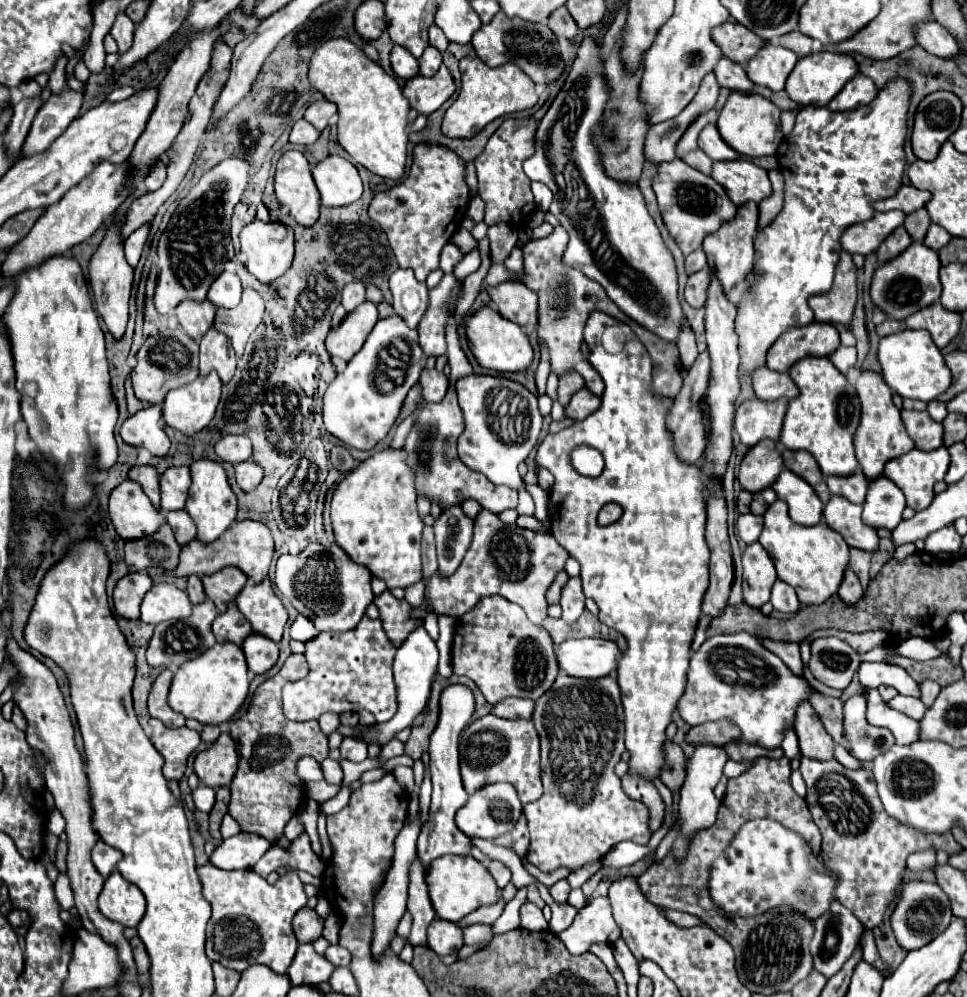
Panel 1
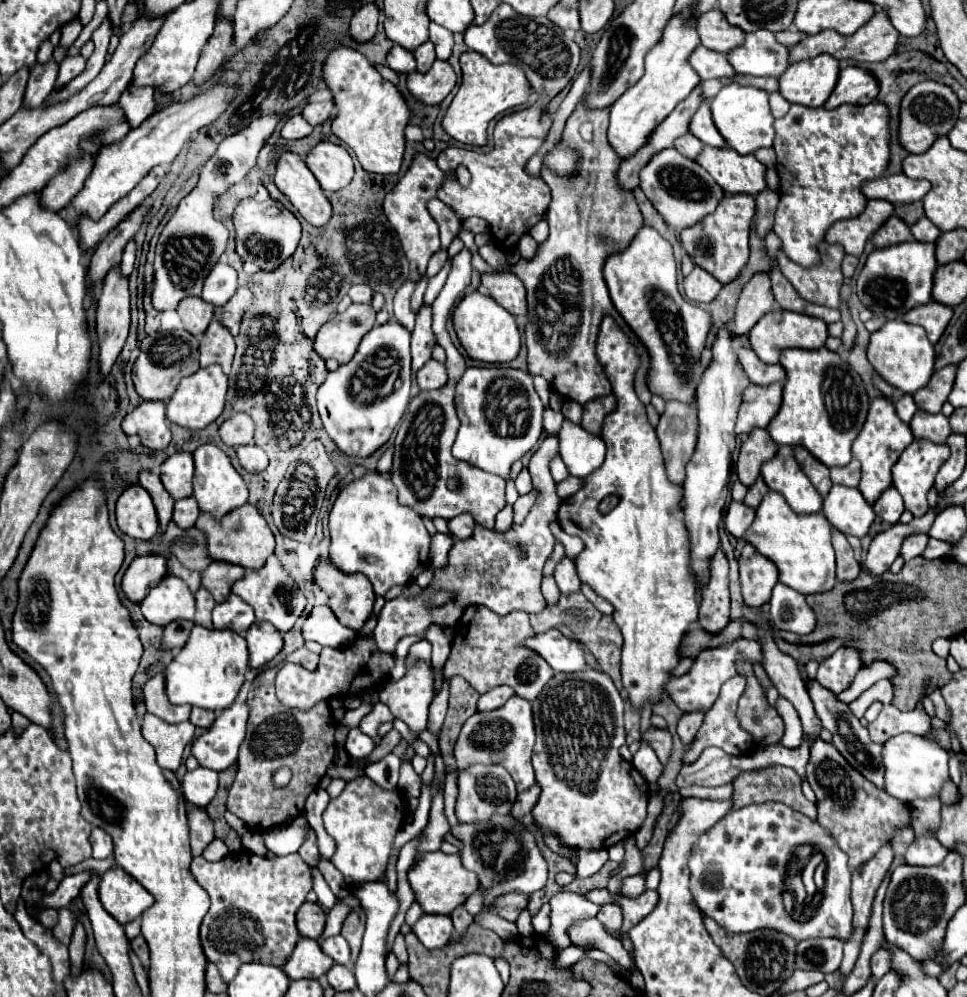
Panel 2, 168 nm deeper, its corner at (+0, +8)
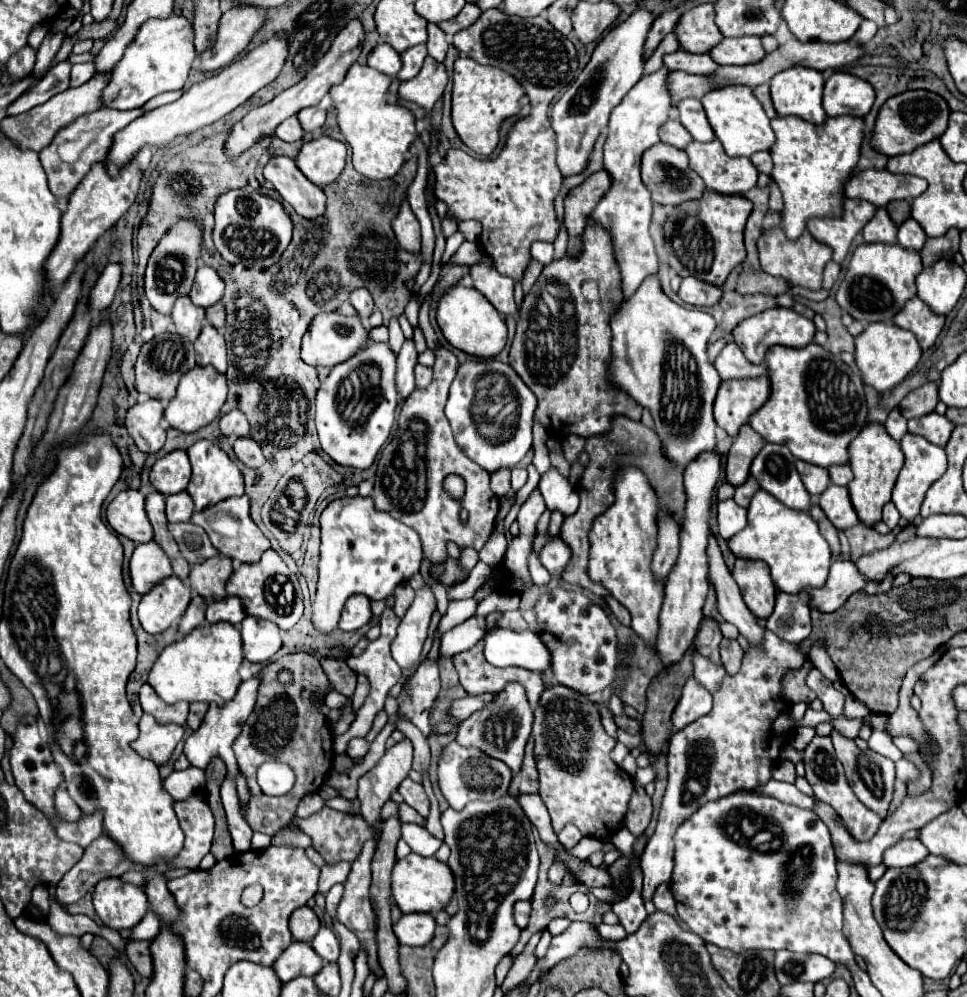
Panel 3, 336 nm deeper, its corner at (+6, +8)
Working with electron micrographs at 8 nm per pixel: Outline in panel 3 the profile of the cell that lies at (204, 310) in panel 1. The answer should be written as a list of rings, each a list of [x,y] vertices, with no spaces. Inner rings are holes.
[[[179,297],[175,301],[171,317],[177,325],[177,333],[187,337],[189,341],[195,341],[199,337],[203,321],[205,321],[205,309],[193,305],[193,301],[189,297]]]

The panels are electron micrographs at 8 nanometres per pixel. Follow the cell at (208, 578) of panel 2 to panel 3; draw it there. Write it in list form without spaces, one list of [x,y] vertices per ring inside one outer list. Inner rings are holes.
[[[217,555],[217,557],[211,557],[211,559],[195,565],[191,569],[189,583],[197,595],[205,597],[207,601],[217,601],[227,595],[225,585],[229,581],[231,573],[233,573],[231,559]]]

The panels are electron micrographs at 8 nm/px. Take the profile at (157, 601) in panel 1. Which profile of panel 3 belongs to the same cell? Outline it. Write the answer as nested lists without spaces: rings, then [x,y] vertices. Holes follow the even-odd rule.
[[[171,575],[141,597],[139,621],[145,631],[161,633],[181,619],[189,601],[191,587]]]

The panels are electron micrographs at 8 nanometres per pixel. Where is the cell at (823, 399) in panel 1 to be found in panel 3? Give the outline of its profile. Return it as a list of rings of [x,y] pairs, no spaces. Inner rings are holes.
[[[809,343],[801,349],[773,345],[767,351],[765,365],[769,367],[771,397],[753,413],[749,425],[767,443],[787,445],[801,461],[819,467],[847,463],[847,447],[867,421],[861,377],[817,343]]]

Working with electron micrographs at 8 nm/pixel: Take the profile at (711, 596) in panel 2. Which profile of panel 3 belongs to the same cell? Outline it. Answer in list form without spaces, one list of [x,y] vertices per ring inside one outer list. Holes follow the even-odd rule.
[[[705,617],[701,619],[701,625],[697,629],[697,635],[695,635],[695,649],[711,659],[711,661],[719,661],[719,643],[721,643],[723,635],[719,631],[719,623],[711,617]]]

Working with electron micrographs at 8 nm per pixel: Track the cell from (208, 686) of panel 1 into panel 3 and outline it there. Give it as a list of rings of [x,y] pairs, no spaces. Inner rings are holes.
[[[219,622],[205,624],[193,629],[181,641],[163,649],[161,657],[155,661],[147,683],[165,703],[217,703],[225,705],[237,693],[241,683],[239,665],[243,662],[242,637],[233,624]]]

